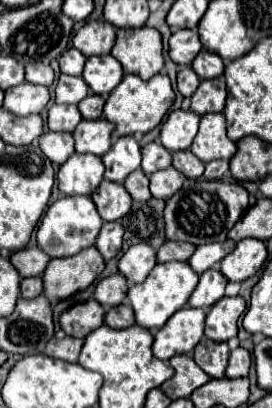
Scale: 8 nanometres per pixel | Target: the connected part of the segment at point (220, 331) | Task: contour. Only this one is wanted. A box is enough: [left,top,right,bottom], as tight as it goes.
[205,297,245,341]

